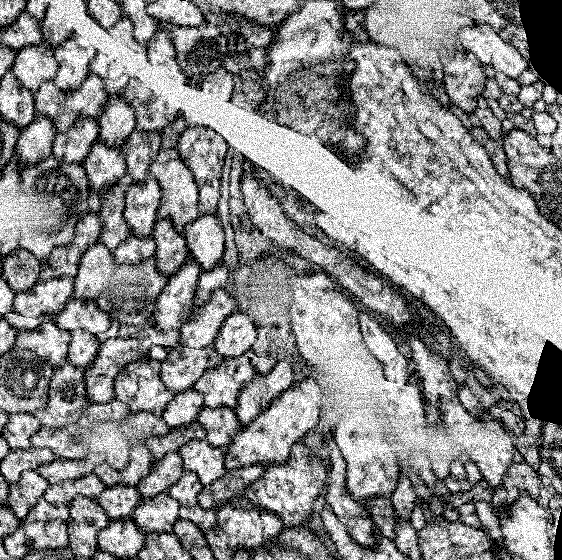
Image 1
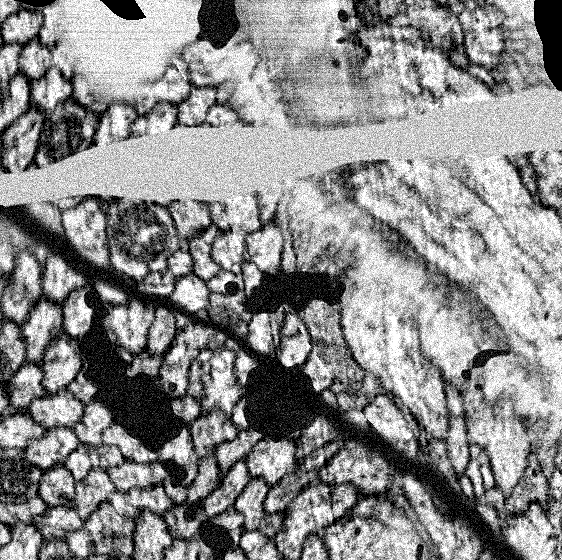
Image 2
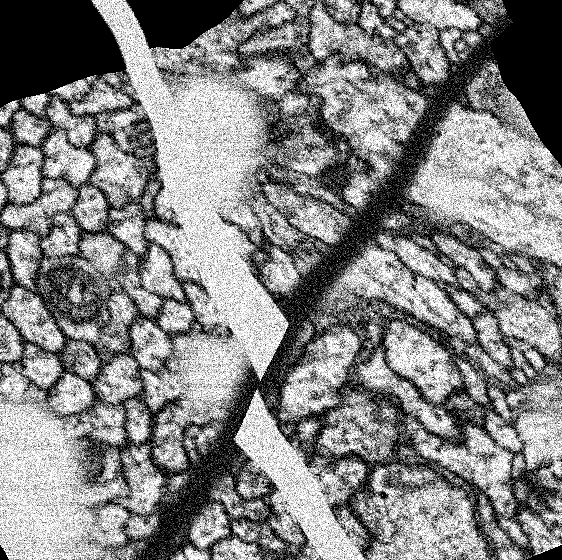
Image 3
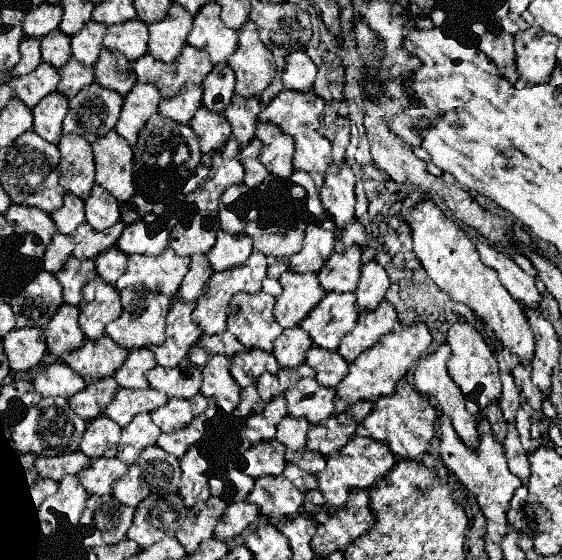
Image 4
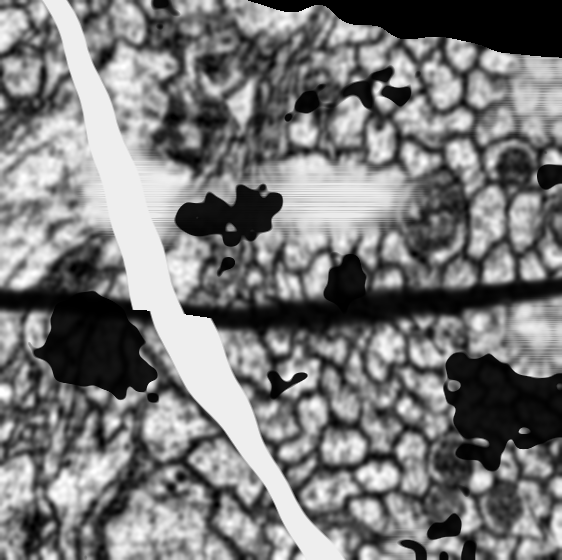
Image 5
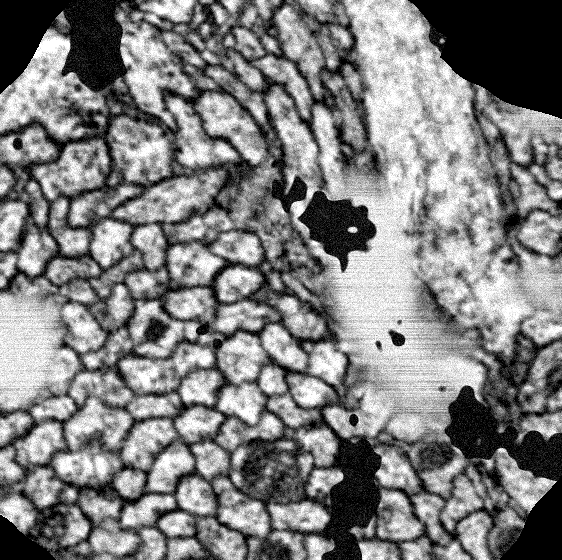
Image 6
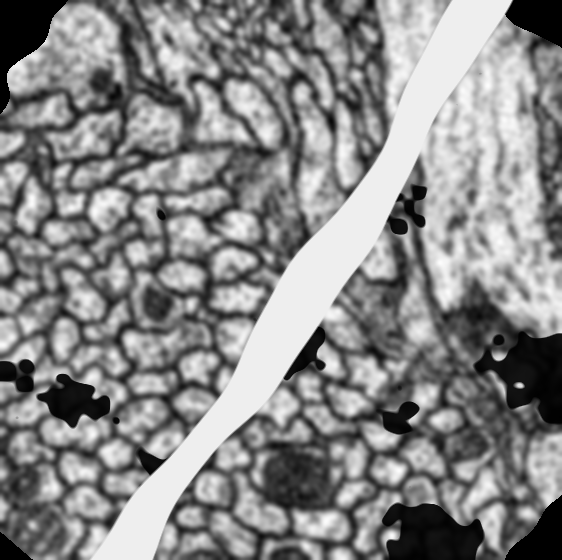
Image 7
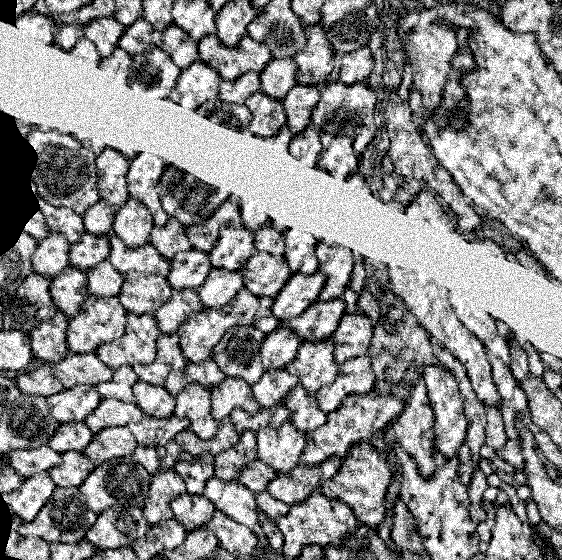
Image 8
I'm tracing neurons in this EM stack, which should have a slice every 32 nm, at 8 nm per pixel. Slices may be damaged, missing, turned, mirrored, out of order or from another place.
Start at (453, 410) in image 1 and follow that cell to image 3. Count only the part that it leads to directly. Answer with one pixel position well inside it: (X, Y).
(519, 318)

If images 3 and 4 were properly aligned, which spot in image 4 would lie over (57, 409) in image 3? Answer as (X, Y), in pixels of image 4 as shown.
(127, 243)

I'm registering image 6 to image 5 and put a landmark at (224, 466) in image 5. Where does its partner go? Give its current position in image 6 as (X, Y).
(80, 168)

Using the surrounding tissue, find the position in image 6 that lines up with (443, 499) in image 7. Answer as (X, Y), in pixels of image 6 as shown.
(417, 511)

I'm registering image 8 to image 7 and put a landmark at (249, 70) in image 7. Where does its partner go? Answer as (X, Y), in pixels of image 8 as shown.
(472, 448)

